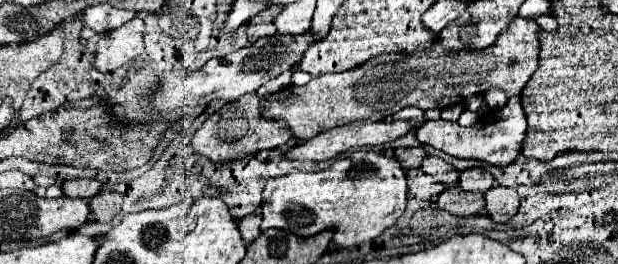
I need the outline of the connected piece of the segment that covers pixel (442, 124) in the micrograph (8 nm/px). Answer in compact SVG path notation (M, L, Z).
M513 96L501 110L491 114L487 112L483 118L477 120L477 124L469 128L463 128L457 122L447 122L447 120L435 120L435 122L427 120L417 128L415 134L421 144L429 144L435 150L441 150L449 156L473 158L493 166L507 166L517 158L525 138L525 130L527 130L527 122L525 122L525 112L521 108L521 100L519 96Z

